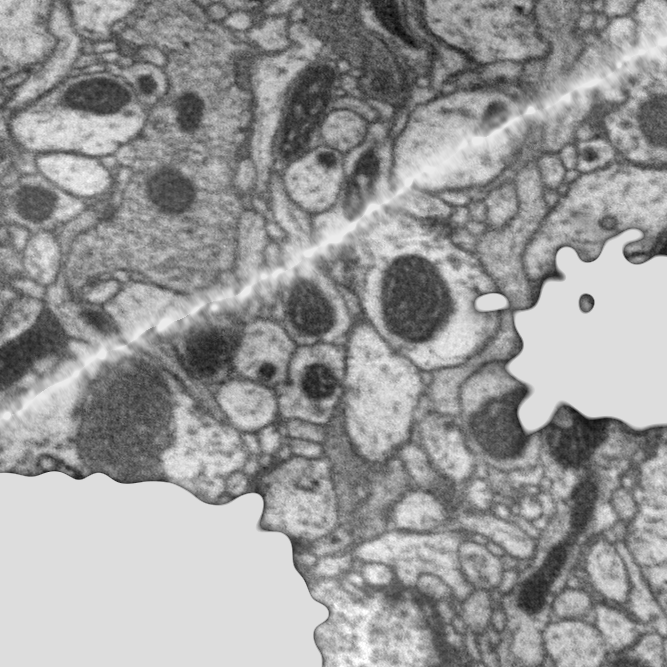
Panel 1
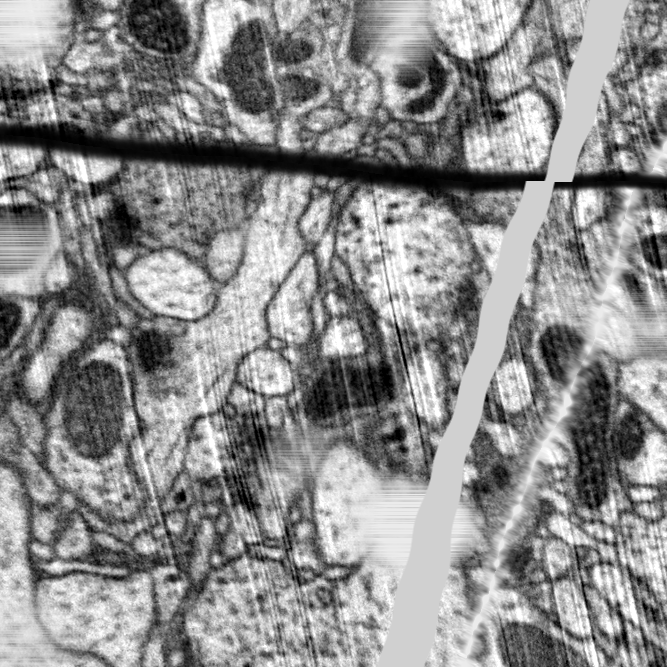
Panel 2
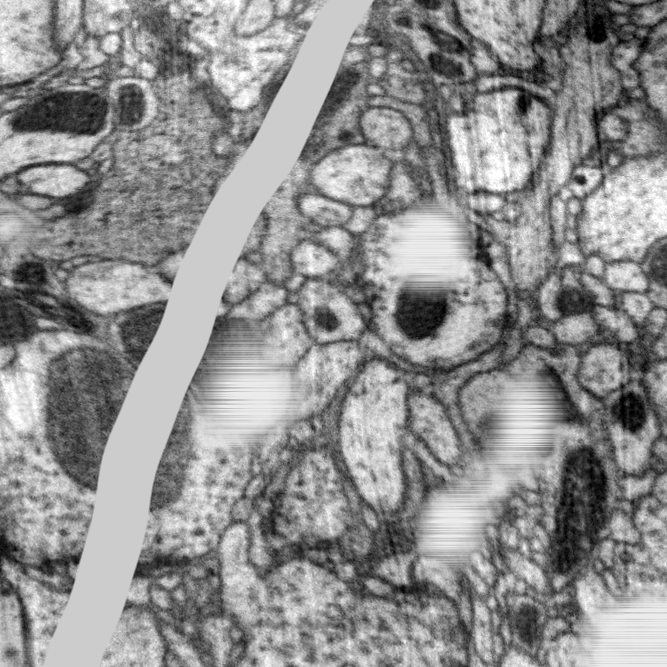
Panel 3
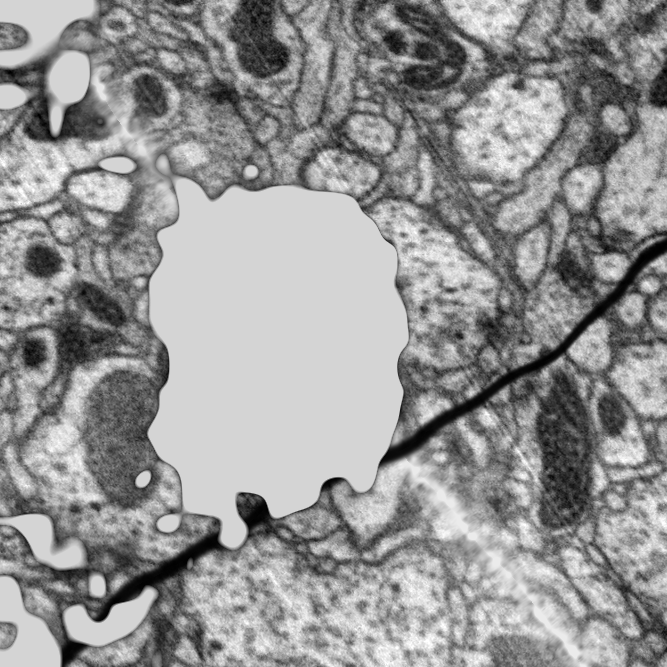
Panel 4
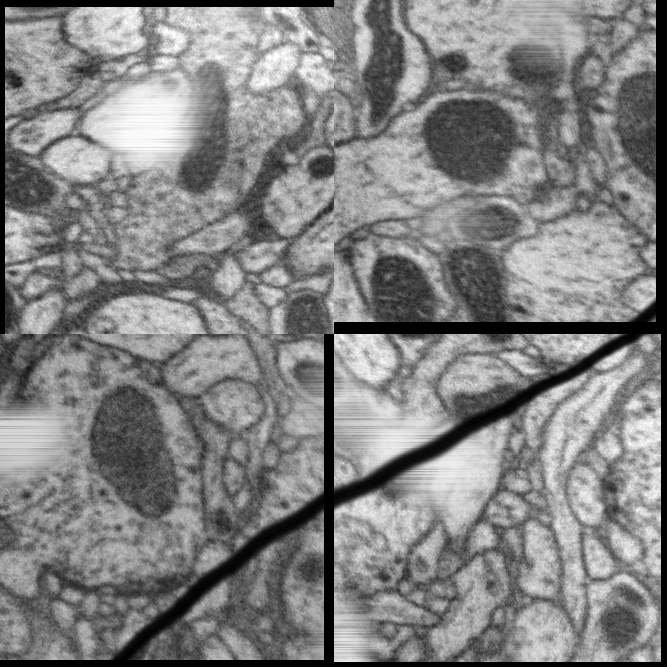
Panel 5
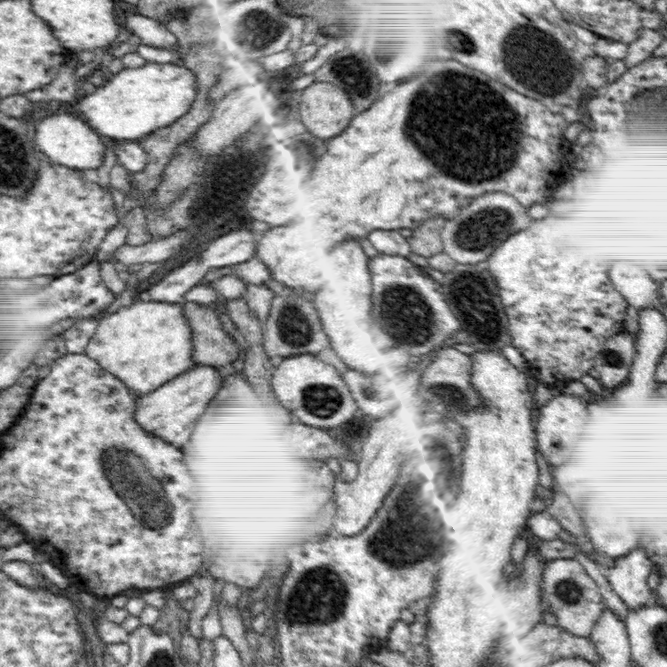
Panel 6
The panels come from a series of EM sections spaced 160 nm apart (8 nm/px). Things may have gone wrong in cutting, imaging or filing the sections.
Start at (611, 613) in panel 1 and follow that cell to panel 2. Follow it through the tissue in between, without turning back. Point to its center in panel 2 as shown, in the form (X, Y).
(628, 654)

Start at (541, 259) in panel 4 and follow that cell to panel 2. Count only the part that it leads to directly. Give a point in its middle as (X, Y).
(494, 245)

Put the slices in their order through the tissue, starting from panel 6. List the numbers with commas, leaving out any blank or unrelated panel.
6, 5, 1, 3, 4, 2

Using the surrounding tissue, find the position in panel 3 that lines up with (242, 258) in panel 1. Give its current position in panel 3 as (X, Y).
(261, 249)

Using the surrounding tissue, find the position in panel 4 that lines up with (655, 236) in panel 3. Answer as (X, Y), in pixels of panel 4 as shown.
(653, 234)

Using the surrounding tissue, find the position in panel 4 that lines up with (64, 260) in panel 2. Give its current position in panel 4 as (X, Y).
(88, 285)

